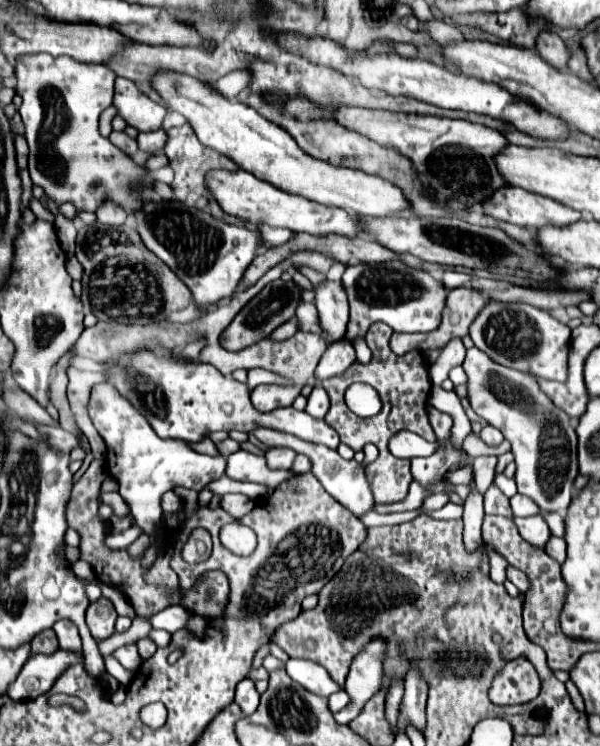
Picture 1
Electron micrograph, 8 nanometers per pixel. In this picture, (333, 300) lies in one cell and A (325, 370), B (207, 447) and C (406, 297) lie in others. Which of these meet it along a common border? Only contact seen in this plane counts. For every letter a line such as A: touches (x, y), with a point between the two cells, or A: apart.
A: touches (335, 342)
B: apart
C: touches (348, 306)

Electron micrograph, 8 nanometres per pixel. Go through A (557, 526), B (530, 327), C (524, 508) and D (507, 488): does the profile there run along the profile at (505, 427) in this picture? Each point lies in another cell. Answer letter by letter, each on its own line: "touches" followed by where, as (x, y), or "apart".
A: touches (555, 511)
B: touches (514, 368)
C: touches (531, 499)
D: touches (515, 484)

